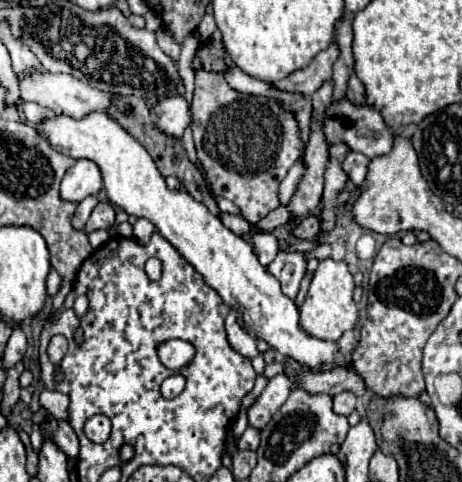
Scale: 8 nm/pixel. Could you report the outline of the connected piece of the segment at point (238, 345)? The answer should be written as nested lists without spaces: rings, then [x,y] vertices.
[[[231,310],[225,318],[225,330],[227,330],[227,338],[229,338],[229,344],[233,350],[237,350],[241,356],[245,358],[255,358],[259,356],[259,350],[257,350],[257,344],[255,344],[255,338],[249,336],[237,322],[237,310]]]

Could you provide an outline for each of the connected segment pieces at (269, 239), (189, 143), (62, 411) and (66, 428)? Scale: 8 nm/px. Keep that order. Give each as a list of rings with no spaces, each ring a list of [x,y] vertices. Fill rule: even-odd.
[[[269,232],[253,234],[251,236],[251,244],[253,244],[253,252],[259,258],[261,266],[267,266],[277,256],[277,252],[279,252],[279,246],[277,246],[275,236],[269,234]]]
[[[189,128],[185,130],[185,134],[183,134],[183,138],[181,138],[181,144],[183,144],[189,160],[193,162],[193,166],[199,168],[199,160],[197,160],[197,156],[195,156],[195,146],[193,146],[192,130],[189,130]]]
[[[43,390],[39,394],[39,404],[47,406],[47,410],[55,416],[55,418],[67,418],[67,406],[69,406],[69,398],[59,394],[59,392],[51,392],[51,390]]]
[[[55,420],[57,422],[57,430],[55,430],[55,444],[63,450],[63,454],[67,458],[77,458],[79,456],[79,440],[77,434],[73,432],[73,428],[69,426],[67,420]]]

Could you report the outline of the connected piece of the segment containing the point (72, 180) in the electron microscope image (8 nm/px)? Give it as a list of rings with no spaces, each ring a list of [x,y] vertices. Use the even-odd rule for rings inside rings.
[[[77,160],[61,180],[61,198],[69,202],[81,202],[87,196],[99,194],[103,186],[99,166],[91,160]]]

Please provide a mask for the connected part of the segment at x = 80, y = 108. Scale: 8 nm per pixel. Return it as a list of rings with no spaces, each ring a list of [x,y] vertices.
[[[33,70],[31,74],[27,74],[25,78],[19,80],[19,88],[21,88],[21,98],[23,100],[31,100],[37,102],[39,106],[51,108],[57,114],[67,114],[73,118],[81,118],[93,110],[105,112],[105,108],[111,104],[111,96],[91,88],[89,84],[85,84],[83,80],[71,76],[71,74],[51,74],[45,70]]]

